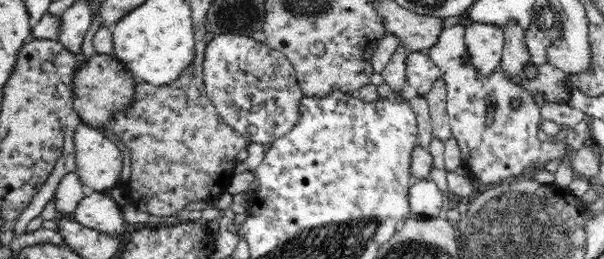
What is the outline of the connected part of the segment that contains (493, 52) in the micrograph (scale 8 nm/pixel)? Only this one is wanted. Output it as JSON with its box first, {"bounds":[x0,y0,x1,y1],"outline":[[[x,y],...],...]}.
{"bounds":[464,24,503,76],"outline":[[[464,24],[469,59],[480,76],[489,76],[500,67],[503,55],[503,29],[494,24]]]}

